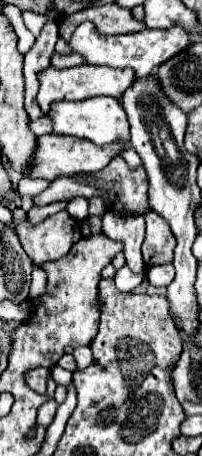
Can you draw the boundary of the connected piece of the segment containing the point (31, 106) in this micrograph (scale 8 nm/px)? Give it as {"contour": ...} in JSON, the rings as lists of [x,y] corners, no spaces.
{"contour":[[[48,21],[38,39],[34,41],[32,49],[24,57],[23,76],[25,82],[24,109],[28,111],[30,119],[42,117],[40,107],[36,107],[36,95],[38,92],[39,81],[38,73],[50,65],[50,57],[54,55],[54,45],[58,39],[58,27],[54,21]]]}

